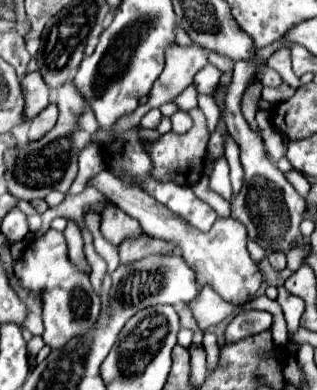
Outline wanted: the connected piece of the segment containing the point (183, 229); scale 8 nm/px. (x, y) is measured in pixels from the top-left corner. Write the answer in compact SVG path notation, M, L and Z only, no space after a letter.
M108 170L96 174L90 180L90 184L96 186L104 194L104 198L112 200L116 206L120 206L124 212L136 218L144 228L144 232L148 232L154 238L176 242L176 246L180 246L182 258L194 270L196 282L200 286L212 286L226 302L232 302L232 304L244 304L256 296L262 284L262 274L258 270L258 264L250 258L246 250L246 230L244 226L240 226L240 222L236 222L234 218L226 218L226 220L218 218L210 232L200 232L194 226L188 226L188 222L180 220L180 216L172 214L166 206L160 206L142 188L124 186L124 182L120 182L118 178L112 178Z

